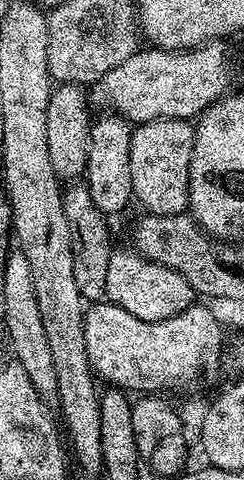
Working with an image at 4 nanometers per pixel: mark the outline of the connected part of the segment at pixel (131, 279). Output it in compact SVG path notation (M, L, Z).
M136 251L130 253L111 252L108 259L108 283L105 300L116 307L124 307L124 311L136 315L136 319L159 321L172 319L172 315L180 315L190 305L195 304L196 294L192 287L176 271L168 267L160 267L160 263L152 263L147 257L141 257Z

